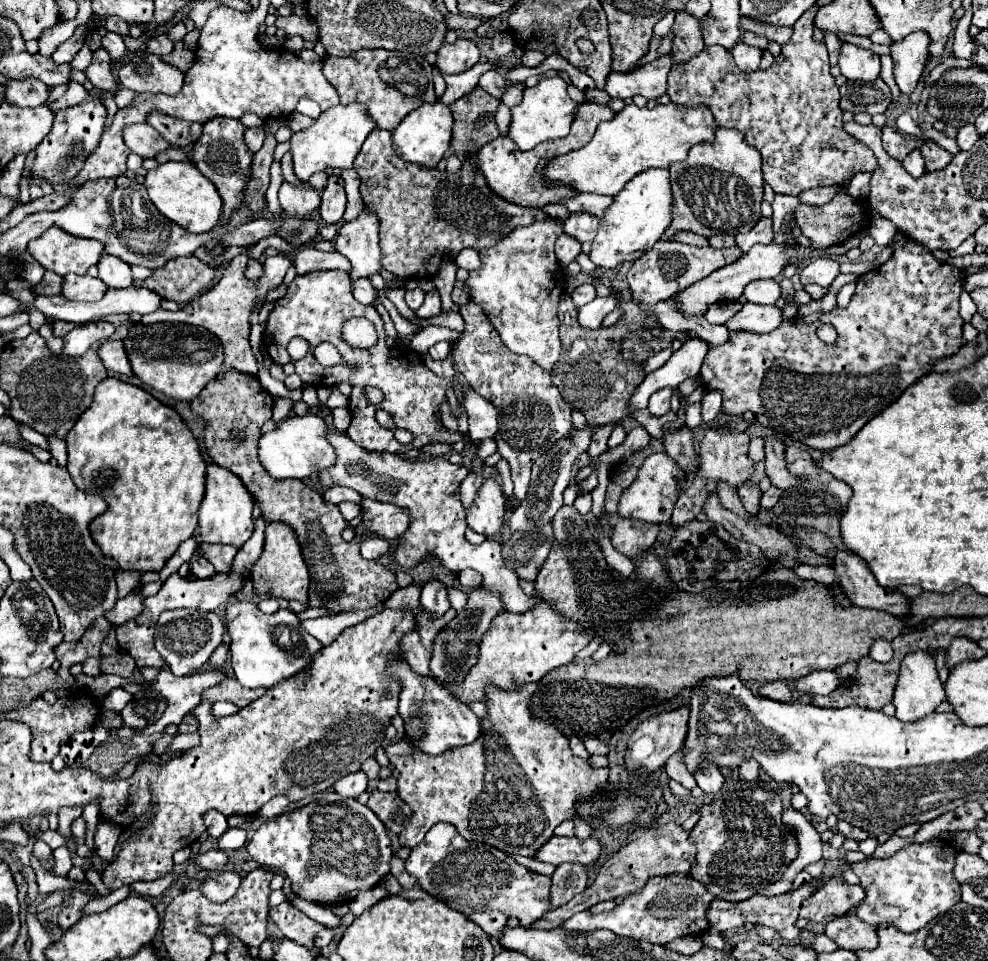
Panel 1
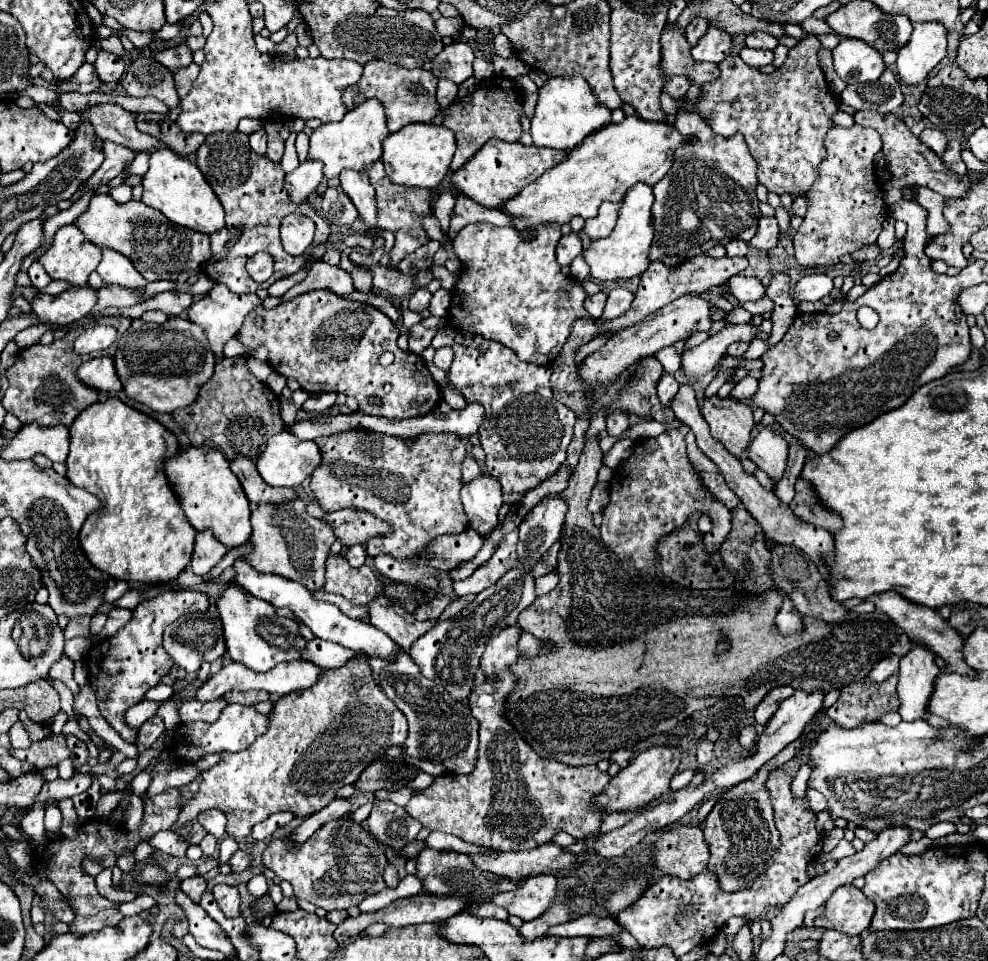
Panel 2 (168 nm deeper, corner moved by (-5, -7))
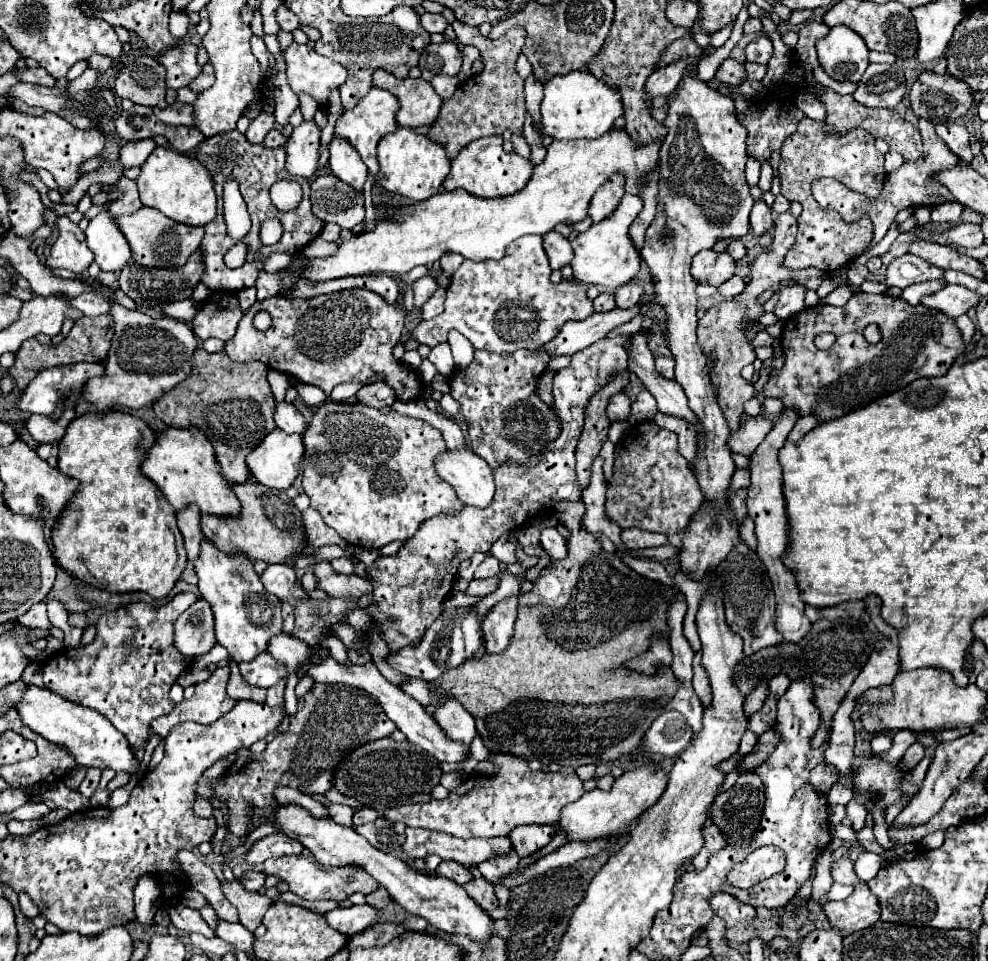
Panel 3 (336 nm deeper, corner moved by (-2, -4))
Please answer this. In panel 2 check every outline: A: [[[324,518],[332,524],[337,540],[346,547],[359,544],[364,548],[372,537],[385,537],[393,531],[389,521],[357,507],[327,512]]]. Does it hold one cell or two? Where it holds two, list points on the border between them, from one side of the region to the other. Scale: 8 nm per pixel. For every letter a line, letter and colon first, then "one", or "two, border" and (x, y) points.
A: one

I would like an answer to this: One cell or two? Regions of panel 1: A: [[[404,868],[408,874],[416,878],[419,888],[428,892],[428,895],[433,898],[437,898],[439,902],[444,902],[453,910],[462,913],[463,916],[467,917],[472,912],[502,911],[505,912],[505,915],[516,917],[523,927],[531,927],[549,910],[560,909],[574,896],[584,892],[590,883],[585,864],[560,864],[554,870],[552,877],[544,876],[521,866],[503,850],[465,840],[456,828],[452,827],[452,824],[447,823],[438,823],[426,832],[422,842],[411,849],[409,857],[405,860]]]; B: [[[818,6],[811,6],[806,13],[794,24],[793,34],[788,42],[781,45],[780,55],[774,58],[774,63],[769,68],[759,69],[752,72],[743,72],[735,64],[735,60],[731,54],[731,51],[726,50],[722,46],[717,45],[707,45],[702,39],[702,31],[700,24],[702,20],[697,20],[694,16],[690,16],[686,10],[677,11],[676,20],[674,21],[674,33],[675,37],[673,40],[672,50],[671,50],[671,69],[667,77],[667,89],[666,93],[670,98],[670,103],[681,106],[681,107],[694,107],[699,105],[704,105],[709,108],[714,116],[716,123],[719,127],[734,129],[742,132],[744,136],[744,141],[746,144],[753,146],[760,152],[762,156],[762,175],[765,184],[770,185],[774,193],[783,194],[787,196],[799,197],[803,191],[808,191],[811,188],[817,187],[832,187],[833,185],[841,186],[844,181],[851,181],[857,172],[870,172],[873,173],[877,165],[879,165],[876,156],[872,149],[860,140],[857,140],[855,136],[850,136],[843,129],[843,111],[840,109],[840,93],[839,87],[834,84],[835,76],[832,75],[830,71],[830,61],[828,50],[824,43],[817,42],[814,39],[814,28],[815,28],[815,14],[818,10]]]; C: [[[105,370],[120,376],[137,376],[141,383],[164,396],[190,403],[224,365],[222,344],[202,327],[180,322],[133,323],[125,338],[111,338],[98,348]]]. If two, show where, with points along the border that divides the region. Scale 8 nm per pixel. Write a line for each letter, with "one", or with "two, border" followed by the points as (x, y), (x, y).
A: two, border (551, 877), (549, 893), (549, 909)
B: two, border (705, 44), (689, 60), (680, 64), (672, 64)
C: two, border (123, 338), (123, 348), (133, 375)

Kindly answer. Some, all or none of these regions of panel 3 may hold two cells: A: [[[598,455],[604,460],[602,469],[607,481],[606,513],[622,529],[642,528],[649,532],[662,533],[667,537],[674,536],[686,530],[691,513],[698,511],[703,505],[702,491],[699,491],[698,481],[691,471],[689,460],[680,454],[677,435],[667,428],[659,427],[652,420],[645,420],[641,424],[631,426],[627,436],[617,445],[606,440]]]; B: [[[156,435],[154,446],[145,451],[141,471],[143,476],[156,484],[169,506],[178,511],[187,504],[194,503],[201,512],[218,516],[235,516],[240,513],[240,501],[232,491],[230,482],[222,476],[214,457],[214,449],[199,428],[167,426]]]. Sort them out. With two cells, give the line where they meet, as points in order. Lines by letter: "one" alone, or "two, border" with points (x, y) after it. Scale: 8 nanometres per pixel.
A: two, border (616, 445), (613, 452), (612, 475), (607, 484)
B: one

